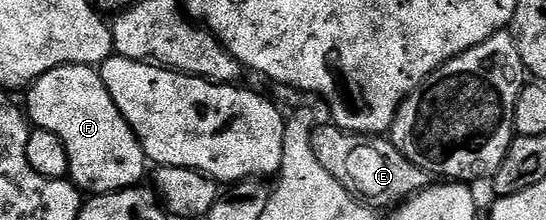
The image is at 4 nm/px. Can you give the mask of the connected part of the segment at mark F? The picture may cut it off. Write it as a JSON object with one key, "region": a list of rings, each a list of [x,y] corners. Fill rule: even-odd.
{"region":[[[55,67],[35,79],[27,94],[28,121],[36,129],[59,136],[69,161],[68,177],[78,190],[89,196],[109,194],[129,190],[142,181],[147,167],[145,150],[94,67]]]}

